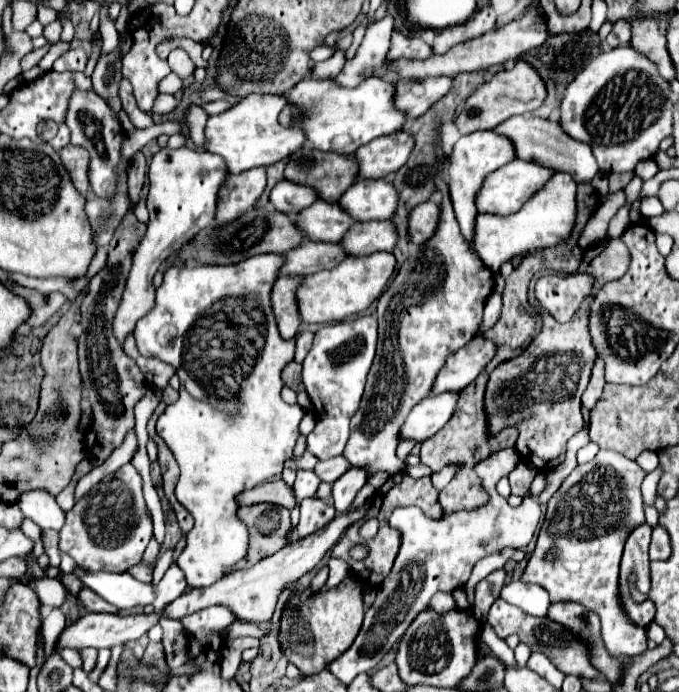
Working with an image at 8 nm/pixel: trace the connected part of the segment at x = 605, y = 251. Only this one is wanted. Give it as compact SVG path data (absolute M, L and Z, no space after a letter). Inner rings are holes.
M606 239L594 245L594 249L584 251L582 265L578 271L590 273L594 277L594 291L598 291L604 283L616 280L624 275L630 265L630 253L622 239Z

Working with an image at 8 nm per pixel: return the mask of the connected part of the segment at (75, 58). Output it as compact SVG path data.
M68 49L62 57L54 61L54 71L84 71L86 67L86 53L84 49Z

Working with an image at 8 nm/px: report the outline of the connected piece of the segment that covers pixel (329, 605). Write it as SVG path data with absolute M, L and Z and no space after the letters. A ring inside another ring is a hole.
M344 579L336 589L322 589L312 597L294 597L292 605L282 615L280 625L280 645L284 657L294 663L304 675L314 675L326 669L338 655L342 655L358 635L364 619L364 589L352 581Z

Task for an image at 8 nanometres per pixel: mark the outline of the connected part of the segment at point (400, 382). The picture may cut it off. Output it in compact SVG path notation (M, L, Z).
M438 169L434 177L436 191L442 193L440 201L440 223L430 237L430 241L424 241L420 247L418 257L408 257L390 287L382 293L378 299L378 349L374 363L368 373L364 397L360 401L358 413L354 413L350 421L350 441L346 443L344 457L350 461L352 467L360 467L368 471L368 477L374 473L400 473L406 469L406 463L396 457L398 447L398 431L402 427L402 421L406 421L412 407L430 395L432 383L436 373L442 369L446 357L472 341L474 335L478 335L480 323L482 323L482 309L486 305L486 299L494 291L494 275L490 269L486 269L476 257L476 253L470 251L466 245L466 239L462 237L462 231L458 227L458 221L454 217L450 197L448 197L448 185L444 183L444 171Z

